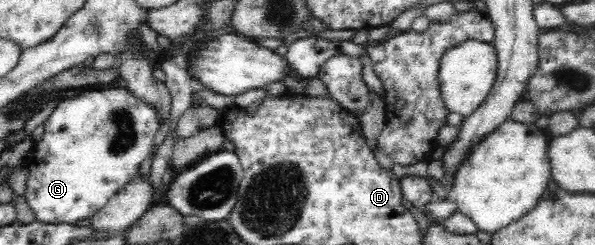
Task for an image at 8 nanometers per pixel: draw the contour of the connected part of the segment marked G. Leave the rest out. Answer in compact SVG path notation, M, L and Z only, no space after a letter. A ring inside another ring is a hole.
M119 83L92 89L85 89L83 95L79 97L71 97L71 99L60 100L52 115L45 121L45 133L43 140L35 143L32 148L30 157L27 157L27 181L26 190L24 193L25 199L35 214L35 220L43 224L68 224L74 225L77 221L90 219L96 215L100 210L103 210L106 203L123 187L135 174L139 173L139 165L143 162L152 151L153 140L155 133L159 131L162 126L162 117L158 115L158 109L151 107L151 104L146 101L140 101L131 91L121 87Z

